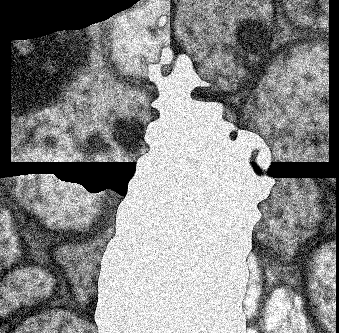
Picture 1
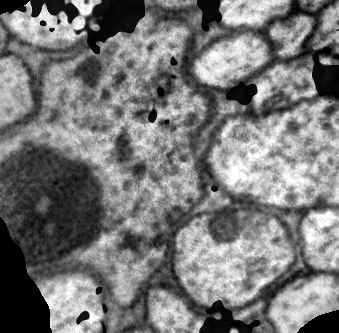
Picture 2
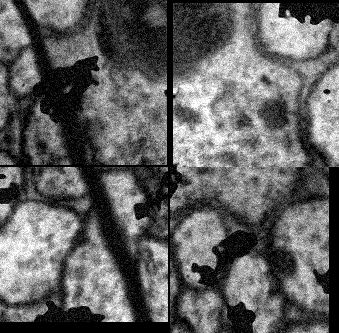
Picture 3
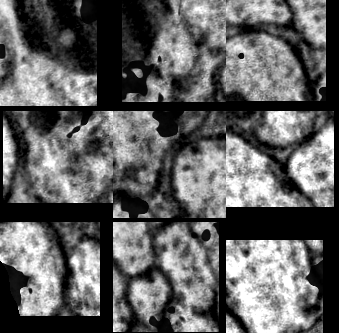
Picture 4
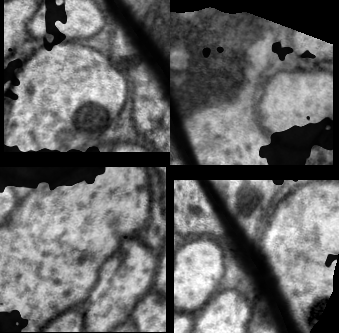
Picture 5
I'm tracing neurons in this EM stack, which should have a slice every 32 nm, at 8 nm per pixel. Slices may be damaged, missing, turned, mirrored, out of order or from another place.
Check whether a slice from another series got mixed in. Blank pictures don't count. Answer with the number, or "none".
none

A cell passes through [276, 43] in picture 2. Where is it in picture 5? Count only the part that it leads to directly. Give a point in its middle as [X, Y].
[158, 316]

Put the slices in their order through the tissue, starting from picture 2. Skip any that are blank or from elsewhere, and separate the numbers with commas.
2, 3, 5, 1, 4

